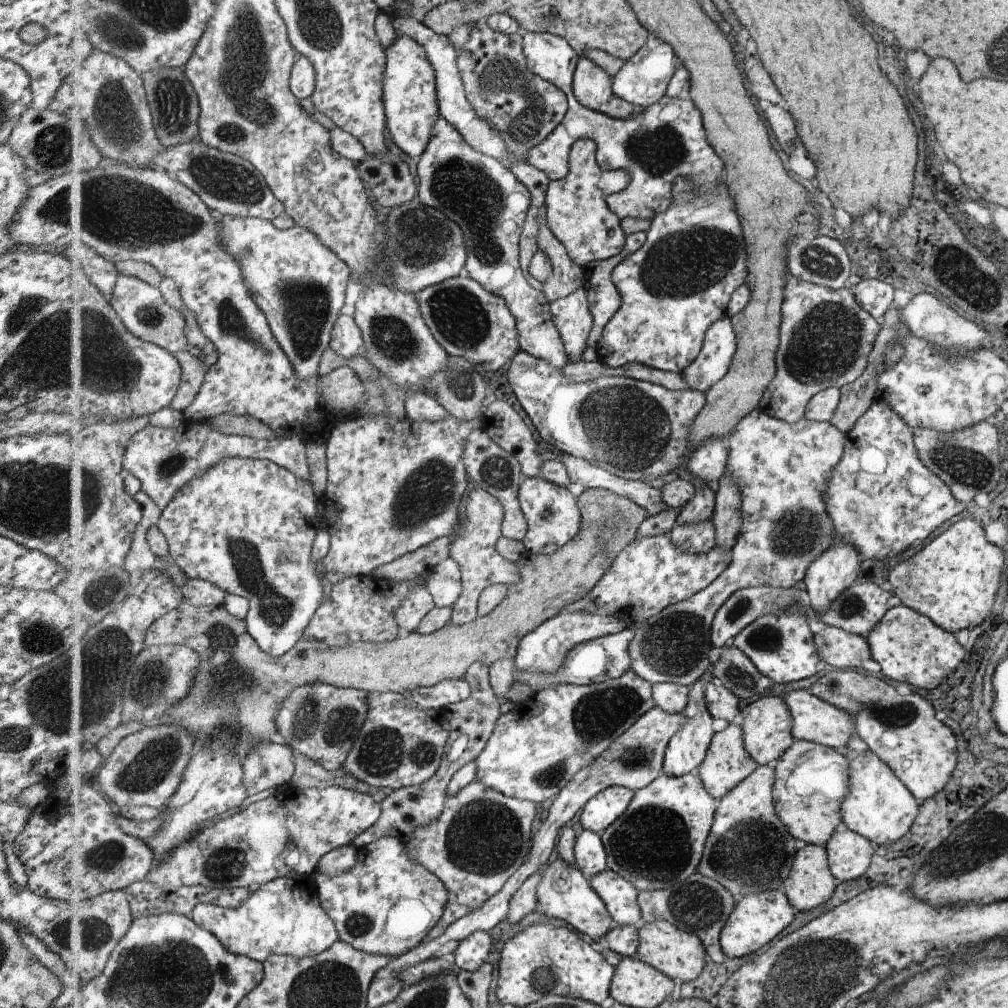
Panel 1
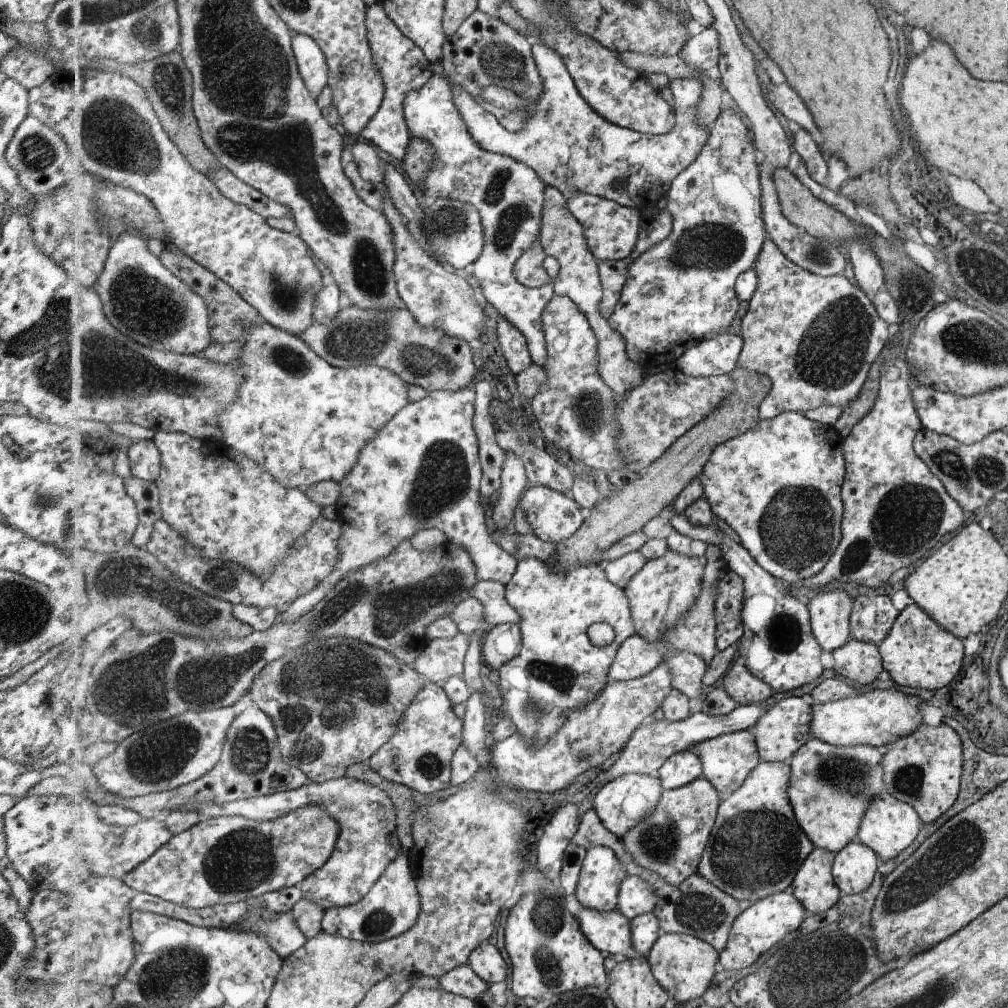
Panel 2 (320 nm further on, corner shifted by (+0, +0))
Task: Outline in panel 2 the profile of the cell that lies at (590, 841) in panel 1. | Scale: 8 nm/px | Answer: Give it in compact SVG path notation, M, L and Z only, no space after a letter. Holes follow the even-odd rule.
M595 846L586 852L576 899L601 912L619 911L619 888L626 878L627 870L617 854L611 848Z

